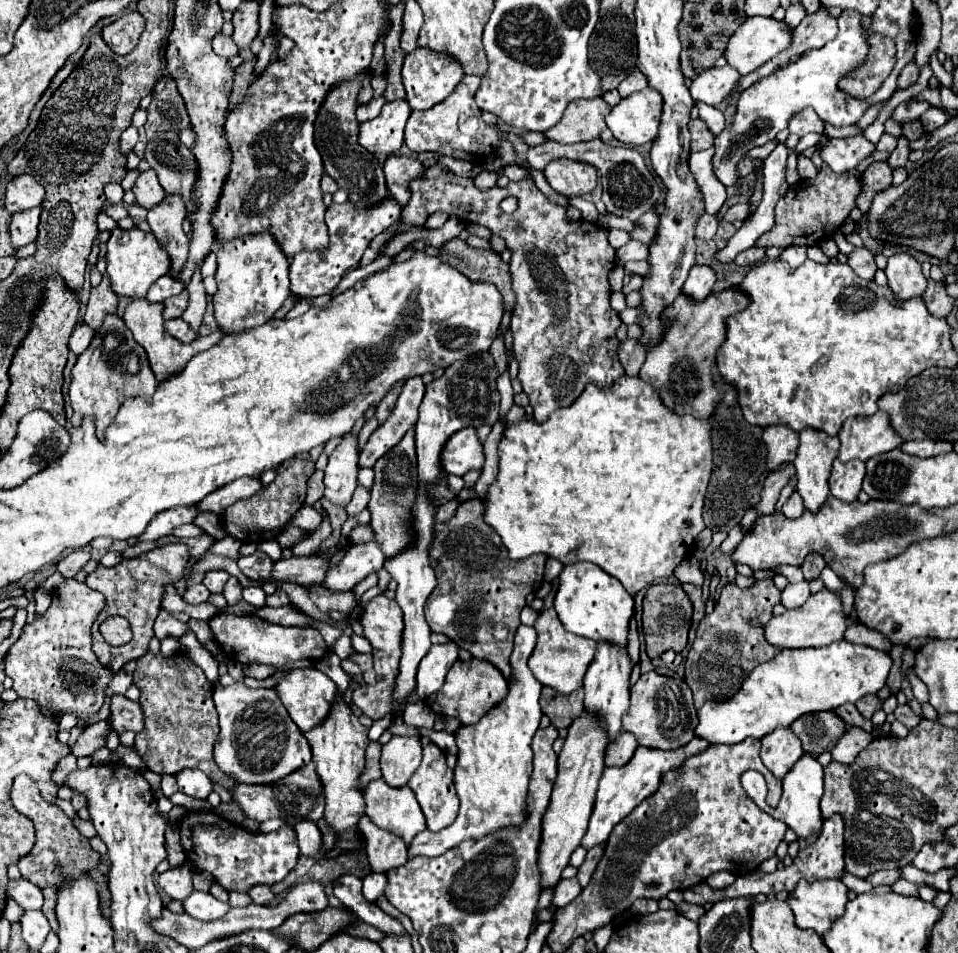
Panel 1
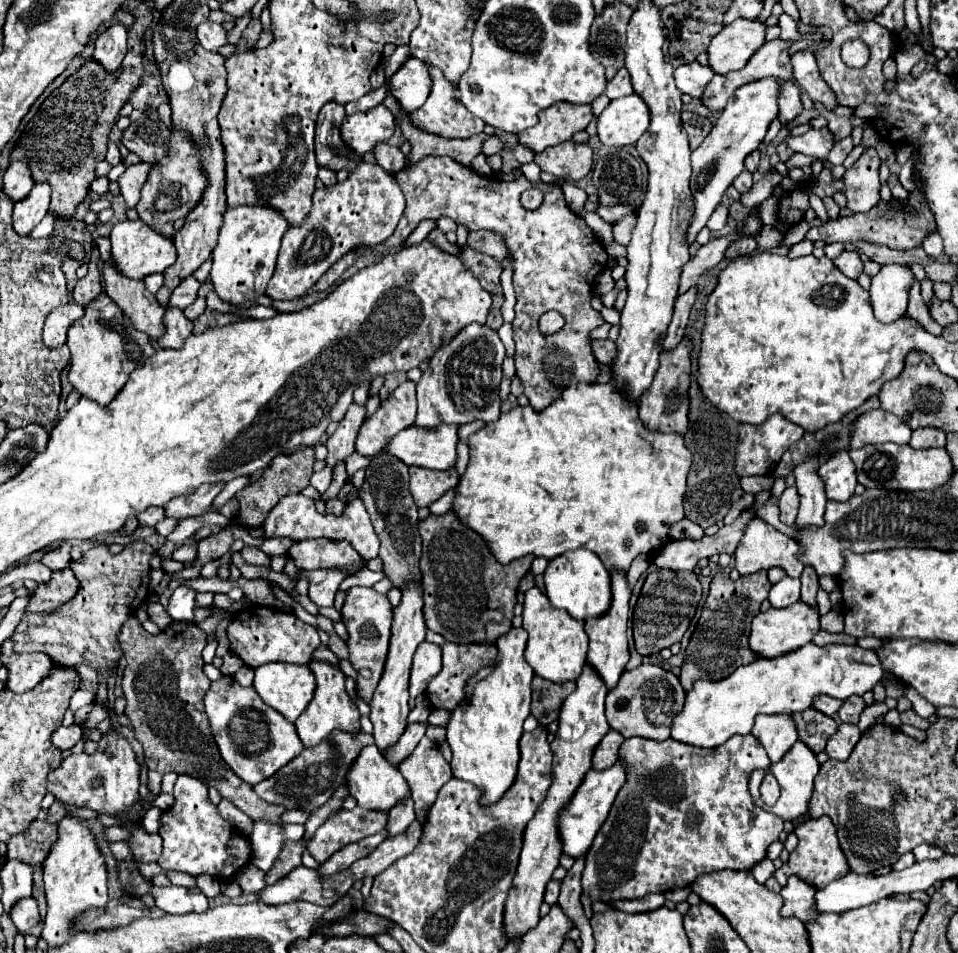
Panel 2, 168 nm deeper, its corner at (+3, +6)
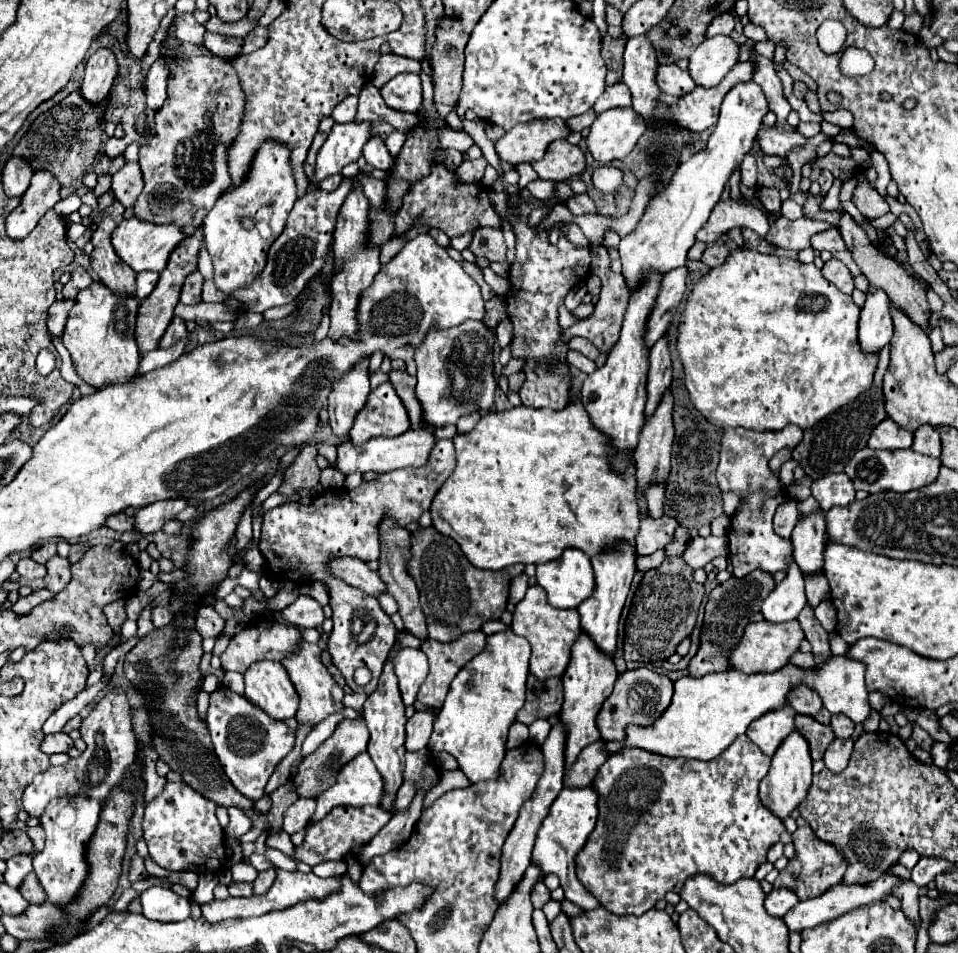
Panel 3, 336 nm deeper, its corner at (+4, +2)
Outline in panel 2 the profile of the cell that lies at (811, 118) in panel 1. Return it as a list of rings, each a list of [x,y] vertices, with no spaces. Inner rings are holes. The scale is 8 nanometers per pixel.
[[[779,80],[779,122],[791,122],[803,110],[799,100],[799,88],[793,82]]]

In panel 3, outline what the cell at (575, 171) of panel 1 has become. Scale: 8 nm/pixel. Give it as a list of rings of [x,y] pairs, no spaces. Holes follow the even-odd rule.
[[[554,140],[546,156],[532,162],[532,168],[544,180],[566,182],[578,178],[586,168],[586,156],[580,146],[572,146],[568,140]]]

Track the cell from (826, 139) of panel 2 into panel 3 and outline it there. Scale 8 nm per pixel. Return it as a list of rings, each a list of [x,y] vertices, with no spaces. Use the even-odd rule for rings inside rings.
[[[762,126],[762,132],[758,132],[758,142],[764,154],[774,154],[784,158],[790,150],[802,148],[806,144],[806,136],[798,134],[796,130],[778,130]]]

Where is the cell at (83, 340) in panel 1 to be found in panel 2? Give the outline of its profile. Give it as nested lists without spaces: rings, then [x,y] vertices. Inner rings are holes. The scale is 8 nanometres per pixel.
[[[67,302],[65,306],[59,306],[55,310],[51,310],[51,316],[47,316],[45,326],[43,326],[43,342],[49,348],[57,348],[63,346],[67,340],[67,330],[69,326],[79,320],[85,314],[81,304],[75,302]]]

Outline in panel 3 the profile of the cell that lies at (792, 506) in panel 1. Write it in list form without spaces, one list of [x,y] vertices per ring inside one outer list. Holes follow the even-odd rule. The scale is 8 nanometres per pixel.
[[[788,498],[782,506],[778,506],[774,516],[774,532],[782,538],[790,538],[790,532],[798,520],[798,500]]]

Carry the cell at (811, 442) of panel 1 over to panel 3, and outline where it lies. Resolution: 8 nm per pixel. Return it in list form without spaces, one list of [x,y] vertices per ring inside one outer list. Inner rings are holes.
[[[816,510],[812,514],[802,514],[796,528],[792,530],[794,562],[802,572],[822,570],[824,546],[826,546],[826,512]]]

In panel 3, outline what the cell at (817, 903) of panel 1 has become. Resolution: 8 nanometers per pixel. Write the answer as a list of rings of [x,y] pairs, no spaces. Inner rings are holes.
[[[780,888],[780,890],[772,890],[768,896],[766,896],[766,910],[772,914],[772,916],[778,916],[782,918],[790,908],[794,908],[798,904],[798,896],[792,892],[792,890],[786,890],[786,888]]]

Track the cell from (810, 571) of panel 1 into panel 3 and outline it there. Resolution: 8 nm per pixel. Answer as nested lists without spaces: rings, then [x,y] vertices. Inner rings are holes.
[[[810,604],[802,608],[802,612],[798,616],[798,622],[800,622],[800,626],[802,626],[804,634],[806,634],[806,640],[812,644],[812,652],[818,658],[816,664],[820,666],[826,658],[830,658],[832,652],[830,652],[830,644],[828,644],[828,634],[822,628],[822,624],[816,620],[814,608]]]

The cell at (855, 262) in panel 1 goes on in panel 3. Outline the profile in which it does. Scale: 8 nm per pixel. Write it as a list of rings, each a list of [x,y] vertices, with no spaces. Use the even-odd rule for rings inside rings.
[[[836,258],[828,260],[828,262],[824,264],[824,268],[822,268],[822,274],[824,274],[830,282],[834,282],[834,284],[838,286],[838,290],[842,290],[844,294],[852,294],[852,290],[854,290],[854,280],[852,280],[852,274],[850,274],[850,270],[846,268],[844,262],[840,262],[840,260],[836,260]]]

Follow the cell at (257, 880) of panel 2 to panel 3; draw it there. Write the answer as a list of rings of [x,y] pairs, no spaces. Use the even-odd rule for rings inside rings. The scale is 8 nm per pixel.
[[[234,882],[228,886],[230,896],[252,896],[252,884],[250,882]]]

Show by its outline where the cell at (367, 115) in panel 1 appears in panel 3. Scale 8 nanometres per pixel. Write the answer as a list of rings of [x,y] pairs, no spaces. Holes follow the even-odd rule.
[[[348,96],[346,100],[342,100],[342,104],[338,104],[338,108],[334,108],[334,112],[330,114],[334,118],[334,122],[352,122],[356,116],[356,108],[358,108],[358,96]]]

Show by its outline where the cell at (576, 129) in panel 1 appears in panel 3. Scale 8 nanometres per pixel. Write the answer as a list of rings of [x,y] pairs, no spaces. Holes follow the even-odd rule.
[[[536,118],[518,124],[496,142],[496,152],[502,160],[520,164],[542,160],[550,142],[568,138],[570,128],[562,118]]]

